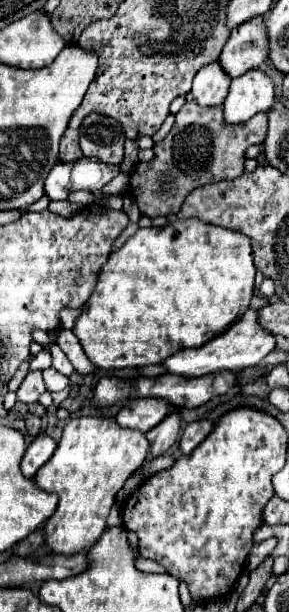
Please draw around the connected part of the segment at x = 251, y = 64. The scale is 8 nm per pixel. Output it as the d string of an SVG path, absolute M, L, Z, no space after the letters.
M252 17L252 21L238 25L226 41L218 61L230 77L244 75L246 71L268 63L268 35L264 29L264 17Z

